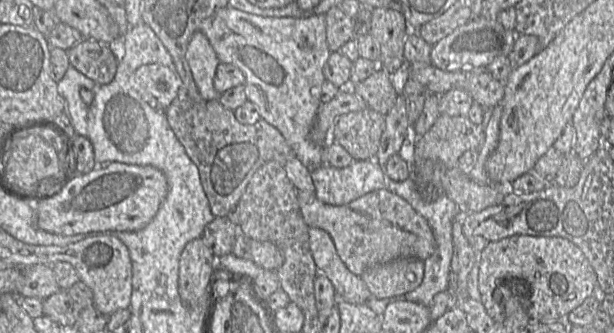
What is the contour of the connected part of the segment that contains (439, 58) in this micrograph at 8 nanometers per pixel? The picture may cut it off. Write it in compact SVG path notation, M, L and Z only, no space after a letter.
M478 17L457 27L434 44L430 52L430 63L444 71L487 67L497 56L508 56L513 49L515 39L515 32L506 30L497 20Z

